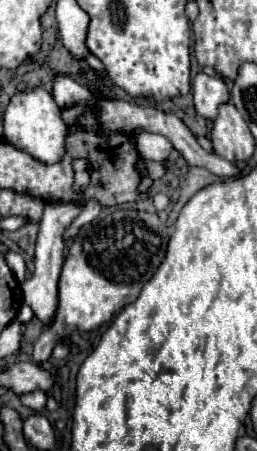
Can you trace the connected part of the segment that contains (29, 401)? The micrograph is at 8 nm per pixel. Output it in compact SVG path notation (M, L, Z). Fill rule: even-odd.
M31 392L31 394L23 394L21 396L21 402L35 410L35 412L43 412L45 410L45 402L47 402L47 394L45 392Z

